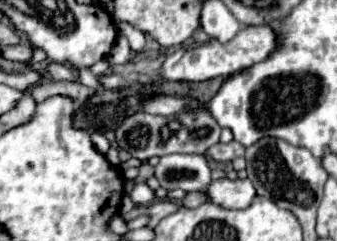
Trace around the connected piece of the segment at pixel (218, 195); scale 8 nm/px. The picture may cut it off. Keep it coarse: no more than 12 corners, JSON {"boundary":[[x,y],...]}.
{"boundary":[[249,179],[213,181],[211,203],[247,209],[257,197]]}

